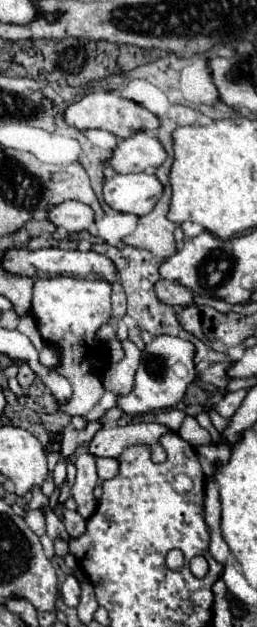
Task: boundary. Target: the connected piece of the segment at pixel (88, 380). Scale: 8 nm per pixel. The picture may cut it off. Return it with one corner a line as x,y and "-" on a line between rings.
75,277
37,279
33,285
31,315
37,319
43,341
59,349
59,363
55,369
73,387
71,399
67,399
65,403
55,401
57,409
67,415
85,417
105,393
101,371
109,363
109,353
107,345
97,339
97,329
111,319
111,285
107,281
87,281

